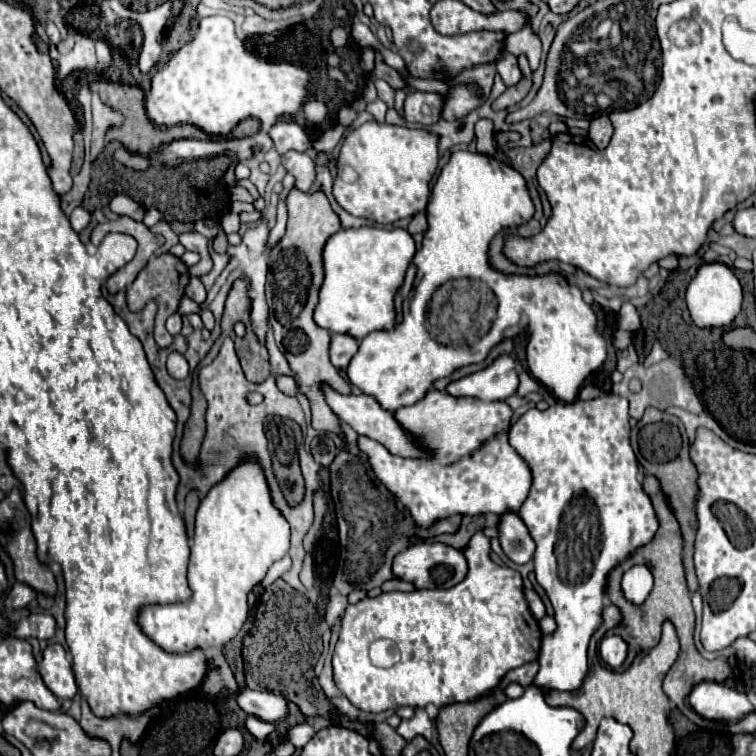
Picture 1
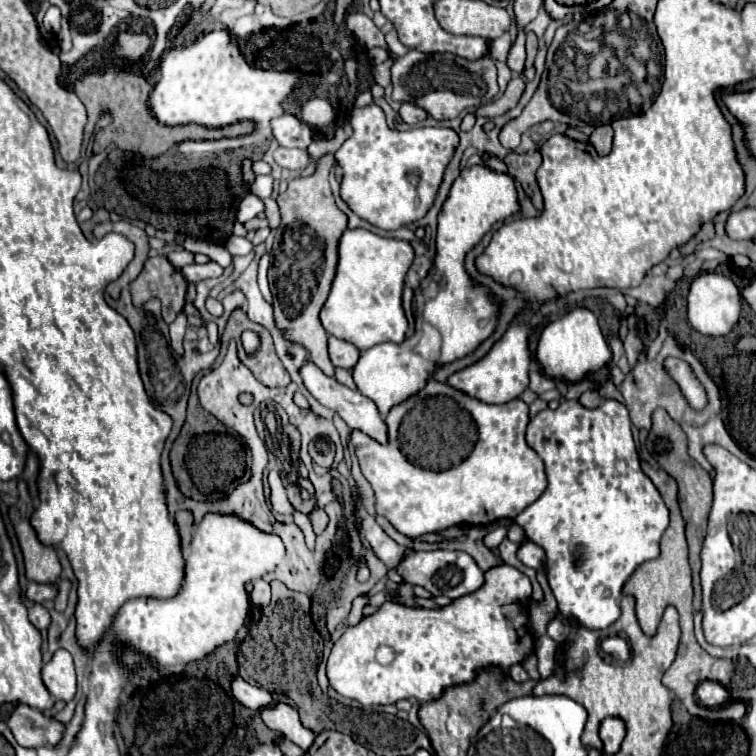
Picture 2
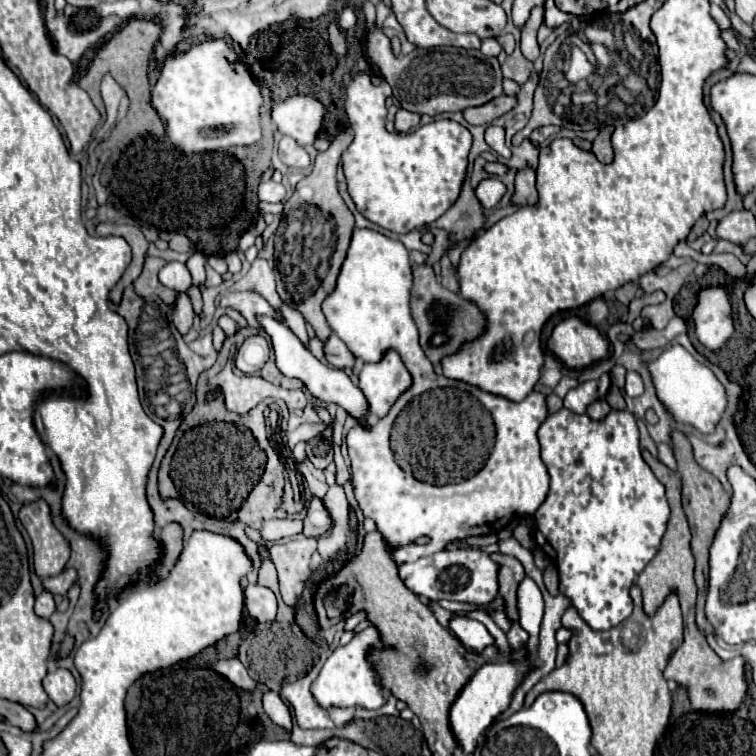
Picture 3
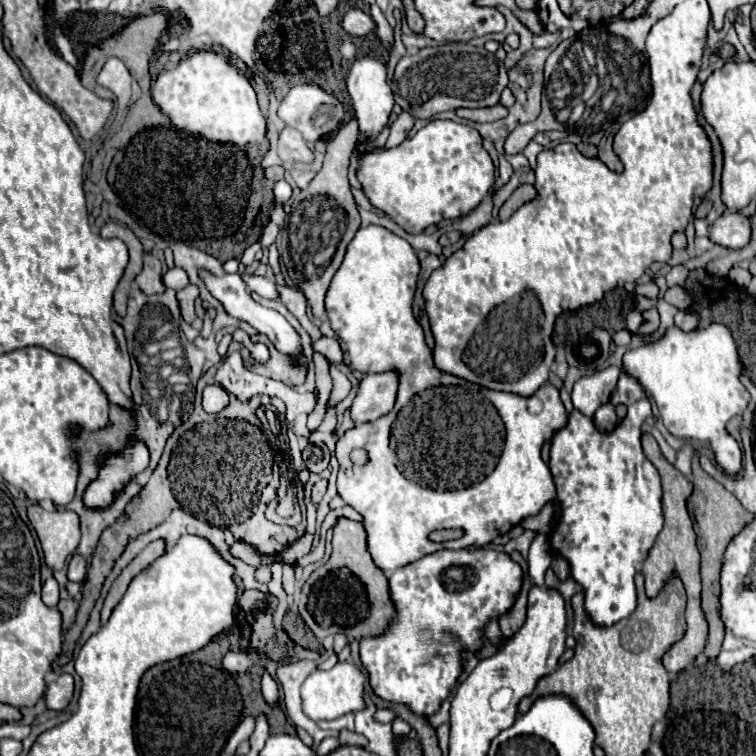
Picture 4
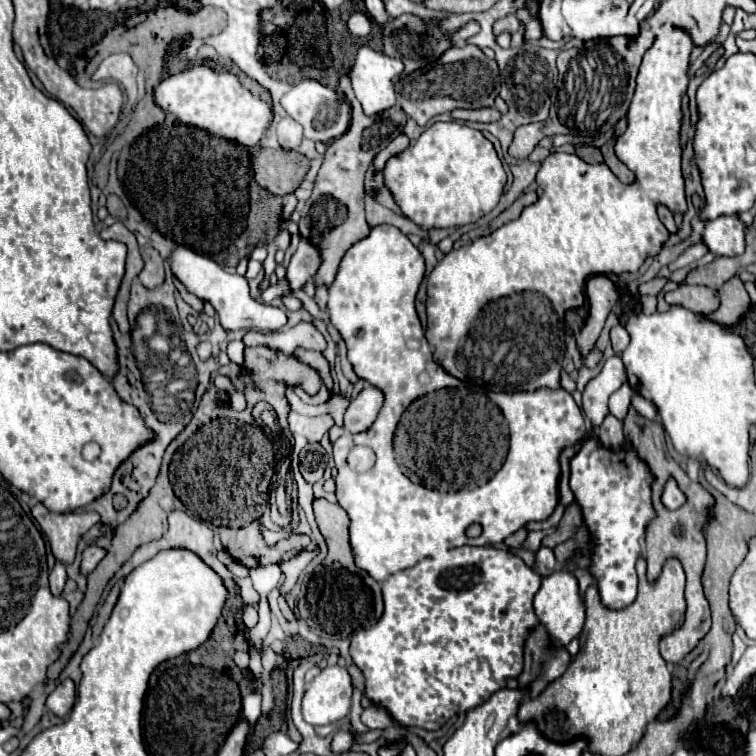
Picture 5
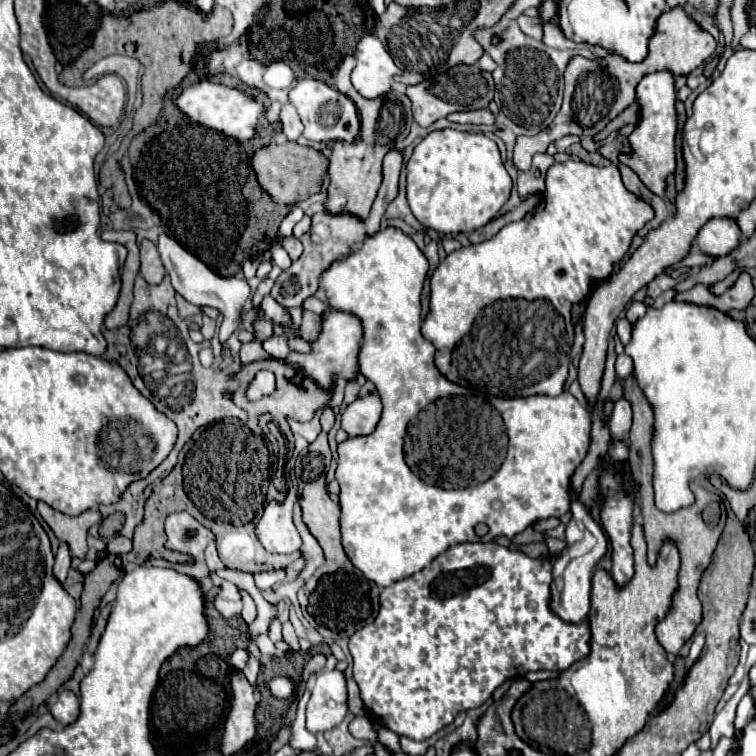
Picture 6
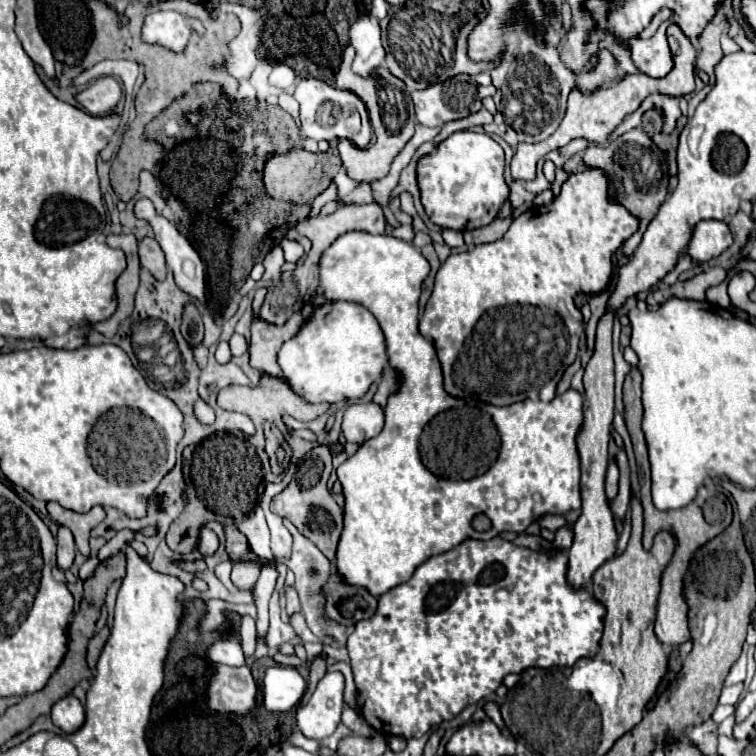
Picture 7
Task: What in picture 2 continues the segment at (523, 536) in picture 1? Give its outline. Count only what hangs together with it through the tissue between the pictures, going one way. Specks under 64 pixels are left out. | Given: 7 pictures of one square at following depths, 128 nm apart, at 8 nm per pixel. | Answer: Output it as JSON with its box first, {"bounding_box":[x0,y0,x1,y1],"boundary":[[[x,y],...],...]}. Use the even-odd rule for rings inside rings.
{"bounding_box":[516,540,544,570],"boundary":[[[532,540],[520,542],[516,556],[518,556],[518,560],[520,560],[522,564],[526,564],[526,566],[530,566],[530,568],[534,568],[534,570],[542,568],[542,564],[544,564],[544,550],[542,550],[538,544],[534,544]]]}

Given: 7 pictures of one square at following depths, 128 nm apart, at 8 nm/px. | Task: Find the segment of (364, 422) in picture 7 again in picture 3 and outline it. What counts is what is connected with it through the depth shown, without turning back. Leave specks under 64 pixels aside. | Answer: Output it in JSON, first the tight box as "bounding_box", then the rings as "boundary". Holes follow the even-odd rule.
{"bounding_box":[358,350,412,418],"boundary":[[[392,350],[384,352],[382,360],[364,364],[358,376],[360,390],[364,392],[370,406],[370,414],[378,418],[384,418],[398,396],[406,392],[412,384],[410,372],[404,368],[400,356]]]}

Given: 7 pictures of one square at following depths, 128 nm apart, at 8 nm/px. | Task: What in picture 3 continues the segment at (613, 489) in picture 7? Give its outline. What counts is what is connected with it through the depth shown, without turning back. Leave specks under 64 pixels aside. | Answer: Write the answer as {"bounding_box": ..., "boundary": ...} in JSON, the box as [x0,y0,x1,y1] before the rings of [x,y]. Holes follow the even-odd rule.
{"bounding_box":[624,372,644,398],"boundary":[[[628,372],[626,374],[626,386],[624,386],[624,390],[632,398],[636,398],[636,396],[640,396],[644,392],[644,384],[642,384],[642,378],[640,378],[638,372]]]}

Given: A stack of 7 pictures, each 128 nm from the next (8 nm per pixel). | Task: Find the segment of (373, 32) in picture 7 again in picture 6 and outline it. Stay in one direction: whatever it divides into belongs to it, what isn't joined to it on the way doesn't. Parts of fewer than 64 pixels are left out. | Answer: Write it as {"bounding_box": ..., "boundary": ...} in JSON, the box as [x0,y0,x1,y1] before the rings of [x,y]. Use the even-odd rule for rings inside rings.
{"bounding_box":[352,34,400,100],"boundary":[[[374,34],[360,38],[356,48],[356,68],[352,70],[352,84],[360,96],[376,100],[392,90],[394,76],[400,74],[390,52]]]}

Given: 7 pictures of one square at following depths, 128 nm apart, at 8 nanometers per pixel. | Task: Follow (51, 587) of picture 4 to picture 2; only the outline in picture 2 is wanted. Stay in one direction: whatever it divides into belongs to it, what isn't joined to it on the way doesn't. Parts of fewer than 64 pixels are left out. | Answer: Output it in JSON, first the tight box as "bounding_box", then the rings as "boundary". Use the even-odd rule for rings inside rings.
{"bounding_box":[28,603,52,632],"boundary":[[[35,603],[32,608],[28,609],[28,618],[40,632],[48,630],[52,622],[49,611],[42,608],[39,603]]]}

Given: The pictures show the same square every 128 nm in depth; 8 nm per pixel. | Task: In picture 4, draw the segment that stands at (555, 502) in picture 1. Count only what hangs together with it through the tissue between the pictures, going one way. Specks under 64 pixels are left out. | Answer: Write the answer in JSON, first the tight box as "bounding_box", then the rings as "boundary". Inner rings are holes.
{"bounding_box":[550,398,664,626],"boundary":[[[646,398],[634,402],[628,406],[628,414],[624,420],[620,420],[614,430],[600,432],[592,418],[580,414],[578,410],[570,412],[568,424],[554,432],[550,440],[550,472],[554,476],[556,484],[556,500],[558,500],[558,518],[550,532],[550,546],[564,556],[570,564],[570,576],[576,580],[576,584],[584,590],[584,610],[592,624],[596,626],[612,626],[618,620],[630,616],[636,610],[636,588],[634,588],[634,576],[638,564],[642,564],[652,550],[652,544],[656,542],[656,536],[660,534],[664,526],[662,516],[662,488],[660,488],[660,476],[652,462],[642,452],[642,422],[652,414],[650,402]]]}

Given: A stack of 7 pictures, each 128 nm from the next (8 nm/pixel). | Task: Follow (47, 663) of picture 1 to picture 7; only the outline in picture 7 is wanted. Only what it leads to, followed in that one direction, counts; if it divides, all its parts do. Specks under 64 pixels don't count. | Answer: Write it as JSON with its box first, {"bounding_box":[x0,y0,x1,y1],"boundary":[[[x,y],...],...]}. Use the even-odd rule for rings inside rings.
{"bounding_box":[52,694,84,734],"boundary":[[[68,694],[52,706],[52,722],[66,734],[72,734],[84,724],[84,706],[76,696]]]}

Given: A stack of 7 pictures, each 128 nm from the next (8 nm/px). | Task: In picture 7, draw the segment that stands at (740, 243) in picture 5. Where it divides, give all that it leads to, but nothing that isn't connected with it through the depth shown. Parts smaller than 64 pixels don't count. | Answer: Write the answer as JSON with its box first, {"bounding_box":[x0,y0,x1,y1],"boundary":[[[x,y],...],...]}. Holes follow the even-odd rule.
{"bounding_box":[688,220,732,262],"boundary":[[[704,220],[694,228],[692,242],[688,244],[688,254],[692,260],[708,262],[718,258],[726,248],[732,246],[732,232],[726,222],[720,220]]]}

